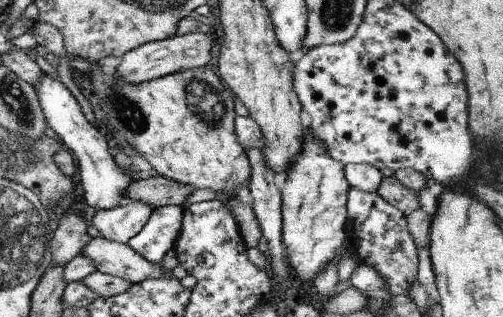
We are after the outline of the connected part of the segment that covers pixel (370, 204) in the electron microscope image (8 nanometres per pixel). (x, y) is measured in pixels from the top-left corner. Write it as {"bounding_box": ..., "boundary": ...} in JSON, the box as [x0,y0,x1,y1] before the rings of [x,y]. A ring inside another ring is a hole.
{"bounding_box":[346,187,418,296],"boundary":[[[351,187],[347,196],[347,218],[349,220],[346,225],[346,237],[352,247],[348,251],[352,253],[355,261],[372,266],[379,274],[382,274],[386,278],[392,296],[408,295],[410,282],[416,280],[418,271],[418,249],[410,235],[407,218],[403,211],[384,201],[378,193],[366,193]]]}

